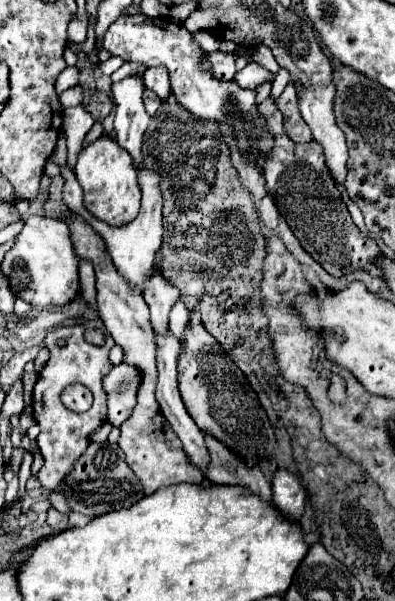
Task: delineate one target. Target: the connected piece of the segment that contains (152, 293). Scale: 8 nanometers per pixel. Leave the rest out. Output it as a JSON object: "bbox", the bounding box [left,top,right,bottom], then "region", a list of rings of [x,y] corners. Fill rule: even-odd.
{"bbox":[144,251,180,333],"region":[[[158,251],[158,255],[154,257],[152,277],[146,281],[146,287],[144,287],[144,299],[150,307],[154,331],[166,333],[168,331],[168,313],[170,313],[174,301],[180,297],[180,291],[160,275],[160,271],[158,271],[160,259],[162,259],[162,255]]]}

